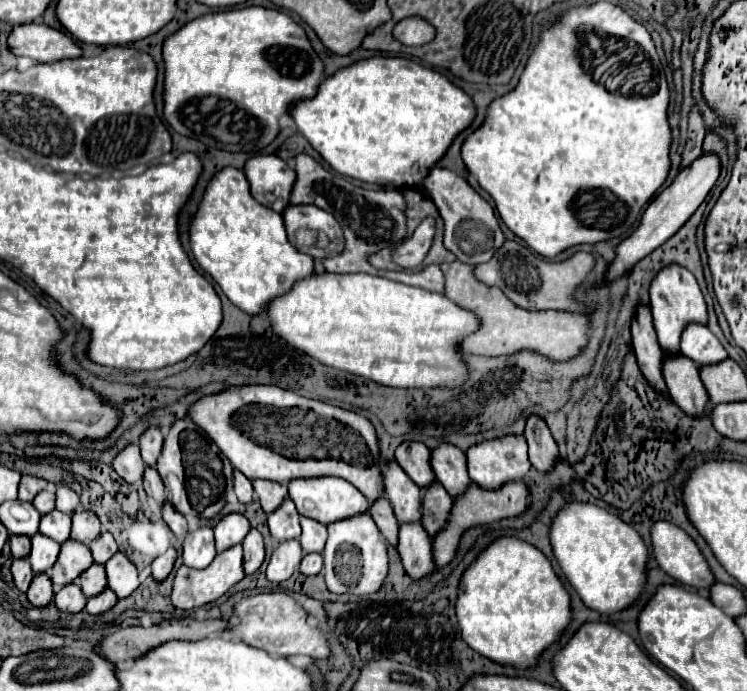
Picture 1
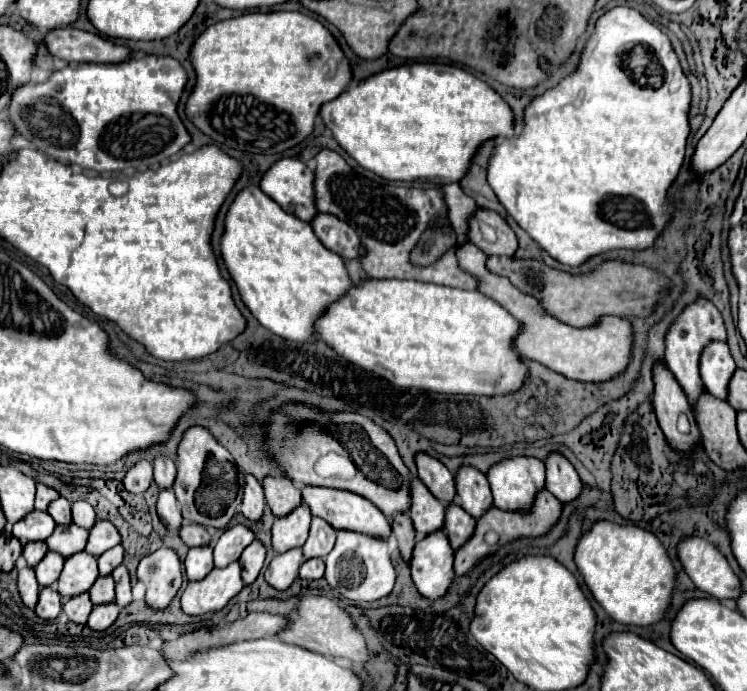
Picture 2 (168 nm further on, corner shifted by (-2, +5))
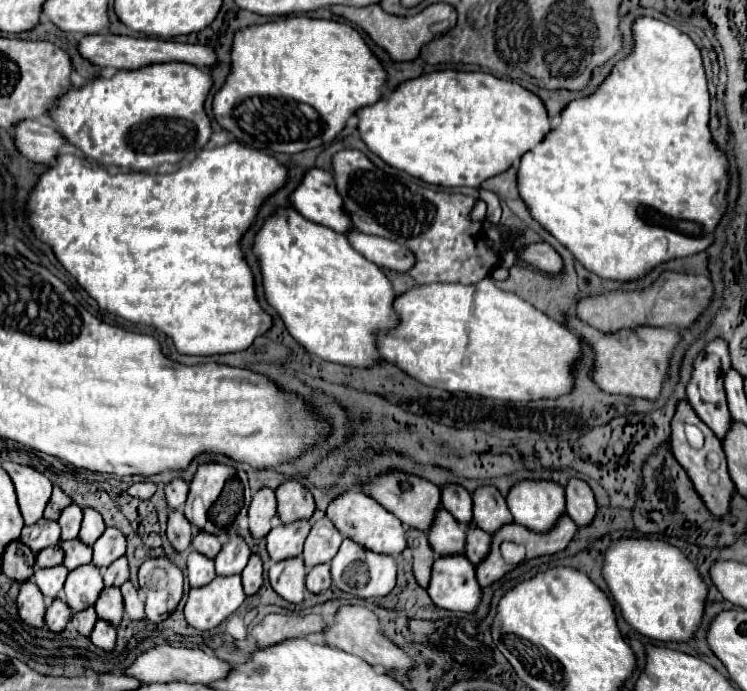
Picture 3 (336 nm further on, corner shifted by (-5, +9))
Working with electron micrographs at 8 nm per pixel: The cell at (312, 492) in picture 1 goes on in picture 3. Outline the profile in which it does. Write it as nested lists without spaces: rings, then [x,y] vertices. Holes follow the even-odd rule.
[[[346,492],[338,496],[326,510],[326,516],[332,524],[356,544],[376,552],[376,554],[400,554],[406,548],[406,530],[402,522],[390,514],[384,506],[380,506],[374,498],[366,496],[364,492]]]

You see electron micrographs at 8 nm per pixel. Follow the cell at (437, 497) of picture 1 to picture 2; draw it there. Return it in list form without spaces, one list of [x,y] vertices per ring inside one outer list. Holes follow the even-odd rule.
[[[451,502],[445,510],[445,524],[443,530],[453,548],[459,548],[471,534],[473,534],[473,516],[469,516],[461,506]]]

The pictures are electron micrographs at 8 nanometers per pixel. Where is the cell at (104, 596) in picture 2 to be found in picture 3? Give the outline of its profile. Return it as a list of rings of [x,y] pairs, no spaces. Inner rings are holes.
[[[104,588],[94,608],[100,620],[106,620],[114,628],[118,628],[124,618],[124,602],[122,602],[120,588]]]

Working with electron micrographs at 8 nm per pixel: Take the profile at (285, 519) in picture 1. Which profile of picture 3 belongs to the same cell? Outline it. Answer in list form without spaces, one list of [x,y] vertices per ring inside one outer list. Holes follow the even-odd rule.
[[[298,520],[298,524],[280,524],[266,536],[268,554],[274,562],[296,558],[302,554],[304,540],[310,532],[308,520]]]

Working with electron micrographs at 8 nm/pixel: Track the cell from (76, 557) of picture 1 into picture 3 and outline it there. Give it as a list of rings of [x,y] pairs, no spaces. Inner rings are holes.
[[[94,564],[80,566],[68,574],[64,594],[66,604],[70,606],[72,614],[78,614],[96,604],[100,592],[104,590],[102,574]]]

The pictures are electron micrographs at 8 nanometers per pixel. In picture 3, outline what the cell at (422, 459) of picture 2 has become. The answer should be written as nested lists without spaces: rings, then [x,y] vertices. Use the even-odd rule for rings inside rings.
[[[444,486],[442,488],[442,506],[464,526],[474,522],[472,516],[472,496],[462,486]]]

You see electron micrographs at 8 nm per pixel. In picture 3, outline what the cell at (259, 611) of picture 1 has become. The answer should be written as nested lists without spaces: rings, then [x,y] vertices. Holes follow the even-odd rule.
[[[342,606],[336,614],[336,622],[328,626],[324,636],[330,646],[336,646],[348,654],[354,654],[372,666],[380,664],[386,670],[402,670],[402,672],[412,670],[412,658],[382,634],[378,616],[364,606]]]

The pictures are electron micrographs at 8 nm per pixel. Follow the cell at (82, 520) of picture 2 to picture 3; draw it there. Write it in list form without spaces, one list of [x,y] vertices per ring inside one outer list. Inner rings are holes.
[[[86,508],[84,510],[84,524],[80,528],[80,534],[78,534],[78,540],[84,542],[86,546],[92,546],[106,530],[106,524],[102,520],[102,516],[98,512],[92,512],[92,508]]]

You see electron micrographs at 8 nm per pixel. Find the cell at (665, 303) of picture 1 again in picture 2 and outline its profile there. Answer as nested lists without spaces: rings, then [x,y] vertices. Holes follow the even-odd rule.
[[[697,298],[695,302],[687,304],[683,312],[675,318],[675,322],[667,328],[665,334],[665,362],[673,372],[673,376],[677,378],[677,382],[681,384],[681,388],[685,390],[691,404],[695,402],[695,398],[701,394],[703,388],[701,376],[697,376],[697,364],[699,364],[701,348],[705,348],[709,340],[725,340],[725,326],[719,310],[707,298]]]

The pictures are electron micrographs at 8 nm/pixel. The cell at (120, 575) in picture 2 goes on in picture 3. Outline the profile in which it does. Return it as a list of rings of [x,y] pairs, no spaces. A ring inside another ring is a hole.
[[[128,582],[124,584],[122,588],[122,596],[124,596],[124,608],[126,608],[126,616],[132,620],[132,622],[144,622],[144,602],[138,598],[138,592],[136,588]]]

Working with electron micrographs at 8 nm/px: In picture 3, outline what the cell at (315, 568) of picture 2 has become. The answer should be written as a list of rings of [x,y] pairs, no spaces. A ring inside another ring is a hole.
[[[320,564],[316,568],[312,568],[308,572],[308,578],[306,578],[306,588],[312,592],[312,594],[320,594],[324,590],[328,590],[332,586],[332,578],[330,578],[330,564]]]

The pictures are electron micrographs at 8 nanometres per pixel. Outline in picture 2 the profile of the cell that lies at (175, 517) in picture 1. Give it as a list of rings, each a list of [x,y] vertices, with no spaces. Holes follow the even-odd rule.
[[[183,522],[183,526],[179,528],[179,536],[189,548],[191,546],[205,546],[211,542],[209,532],[201,524],[193,524],[193,522]]]

